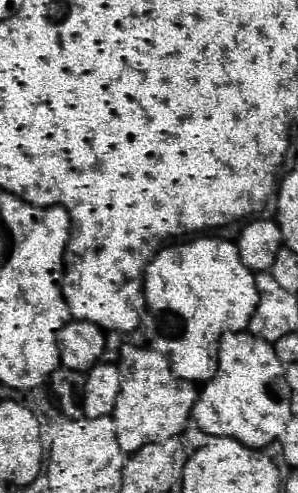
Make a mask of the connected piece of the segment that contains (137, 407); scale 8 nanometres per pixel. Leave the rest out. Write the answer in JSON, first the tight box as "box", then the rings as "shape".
{"box":[115,344,195,452],"shape":[[[125,344],[119,356],[121,392],[115,404],[115,434],[117,444],[125,452],[139,450],[147,442],[163,442],[181,428],[189,412],[195,392],[189,380],[179,378],[169,368],[163,354],[153,348]]]}

